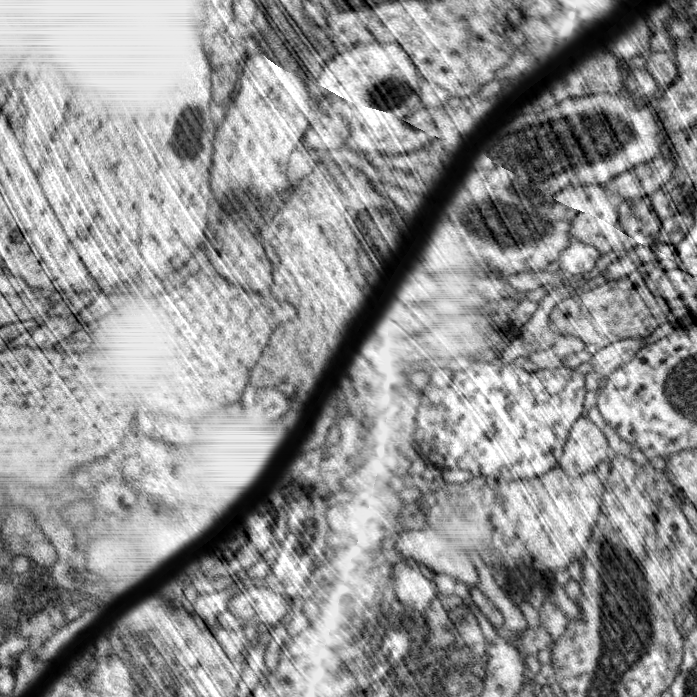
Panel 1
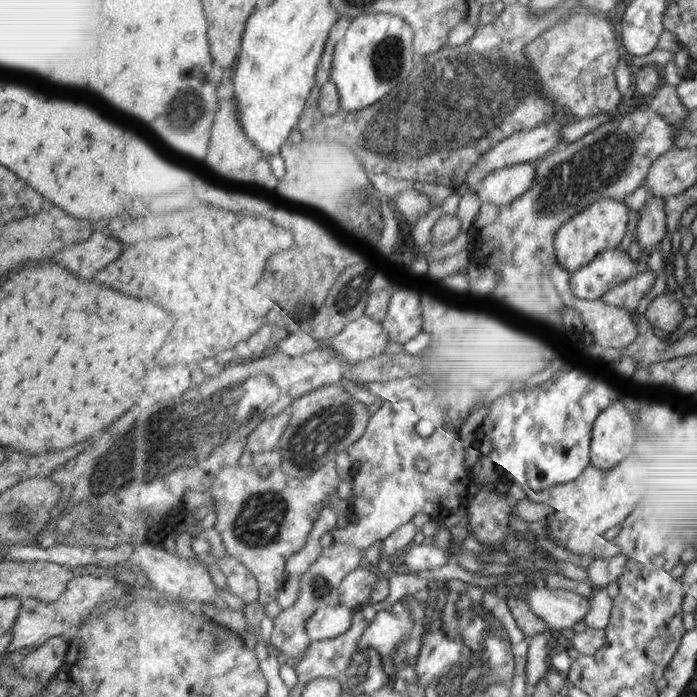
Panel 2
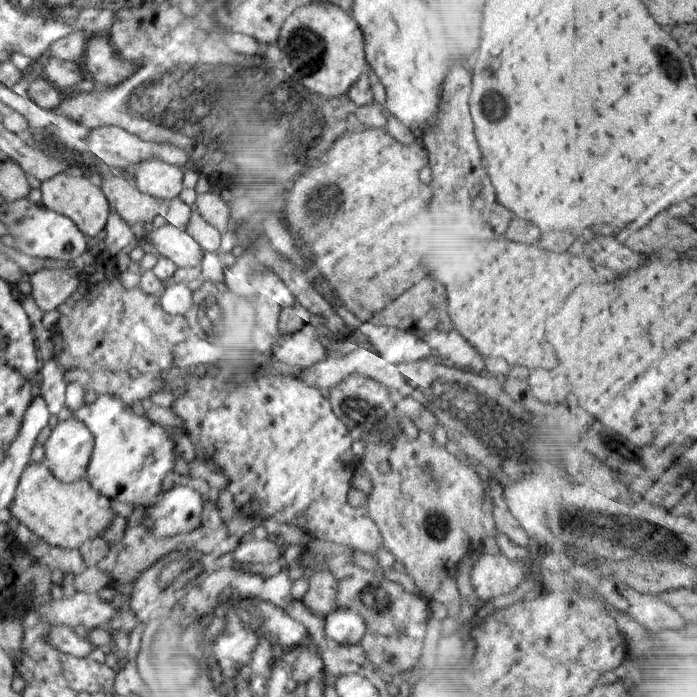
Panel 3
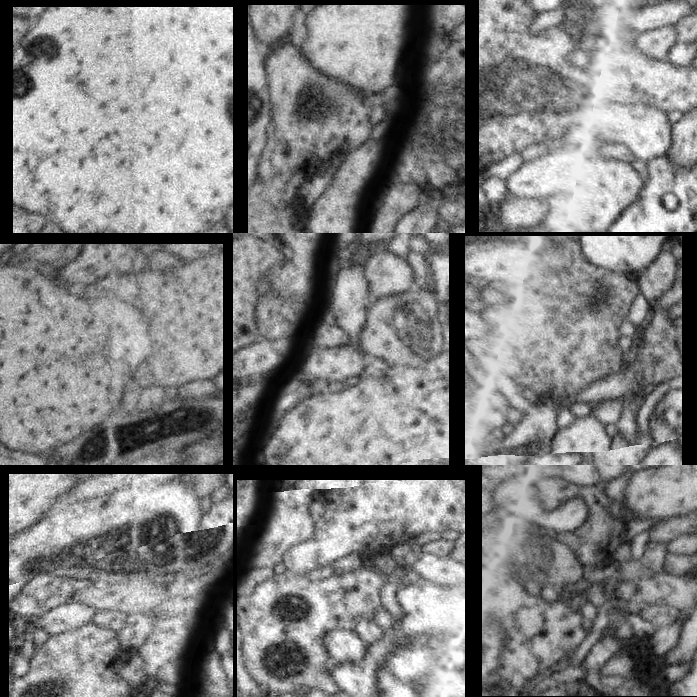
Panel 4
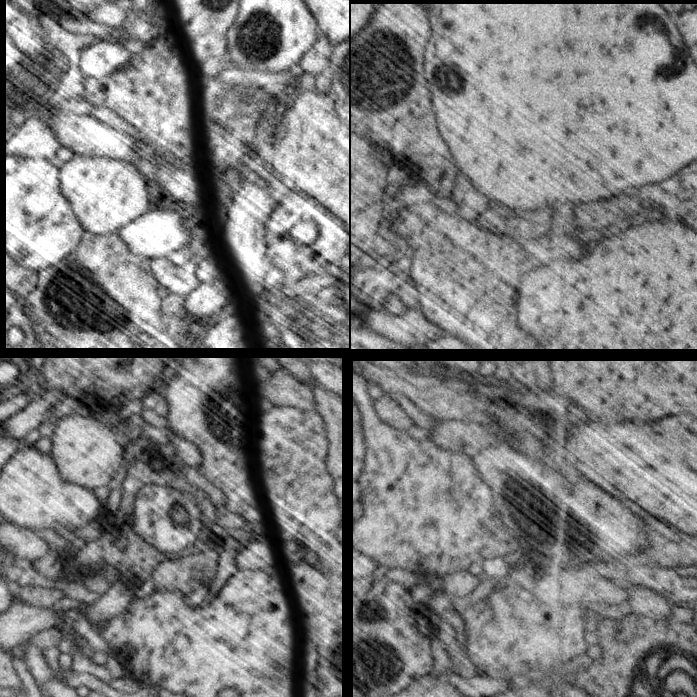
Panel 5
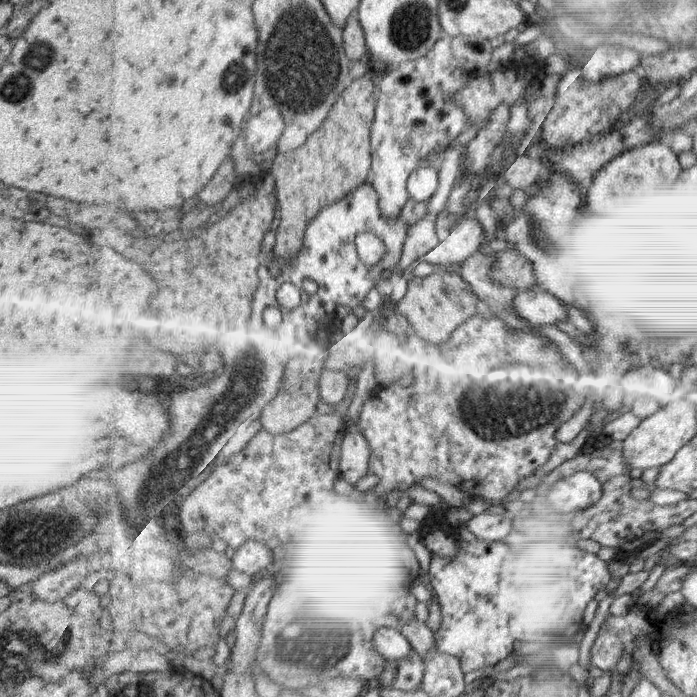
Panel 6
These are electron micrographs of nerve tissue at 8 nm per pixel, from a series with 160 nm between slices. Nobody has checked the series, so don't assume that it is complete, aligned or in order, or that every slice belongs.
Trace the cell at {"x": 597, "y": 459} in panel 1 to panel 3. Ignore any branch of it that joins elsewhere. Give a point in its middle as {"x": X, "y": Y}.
{"x": 66, "y": 449}

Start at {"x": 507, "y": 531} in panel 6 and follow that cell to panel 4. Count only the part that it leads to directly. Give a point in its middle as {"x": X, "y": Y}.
{"x": 444, "y": 570}

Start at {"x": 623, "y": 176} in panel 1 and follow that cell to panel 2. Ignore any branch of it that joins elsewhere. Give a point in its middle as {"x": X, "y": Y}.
{"x": 678, "y": 171}

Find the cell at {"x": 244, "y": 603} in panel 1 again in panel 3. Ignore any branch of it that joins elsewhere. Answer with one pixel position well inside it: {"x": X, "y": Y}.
{"x": 344, "y": 627}

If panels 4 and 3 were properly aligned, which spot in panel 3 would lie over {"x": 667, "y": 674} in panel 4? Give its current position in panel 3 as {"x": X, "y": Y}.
{"x": 28, "y": 694}

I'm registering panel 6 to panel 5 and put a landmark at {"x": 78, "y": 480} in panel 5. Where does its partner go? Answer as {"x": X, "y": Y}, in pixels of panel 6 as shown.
{"x": 658, "y": 460}

